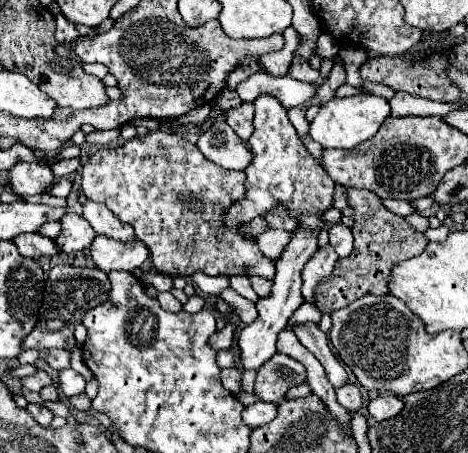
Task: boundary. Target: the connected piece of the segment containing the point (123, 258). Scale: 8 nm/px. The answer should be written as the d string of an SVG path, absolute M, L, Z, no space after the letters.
M97 236L91 244L91 258L95 266L103 272L125 270L133 272L147 260L149 252L143 242L119 242L107 236Z

